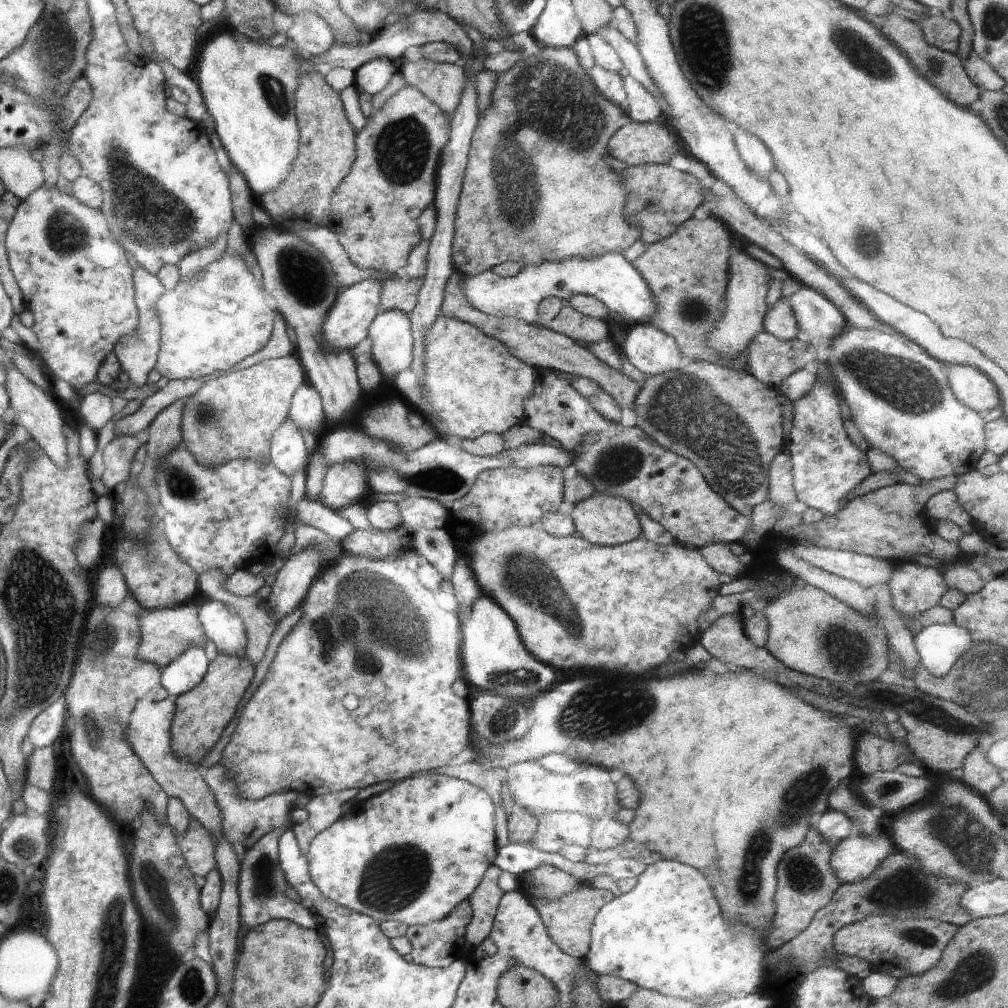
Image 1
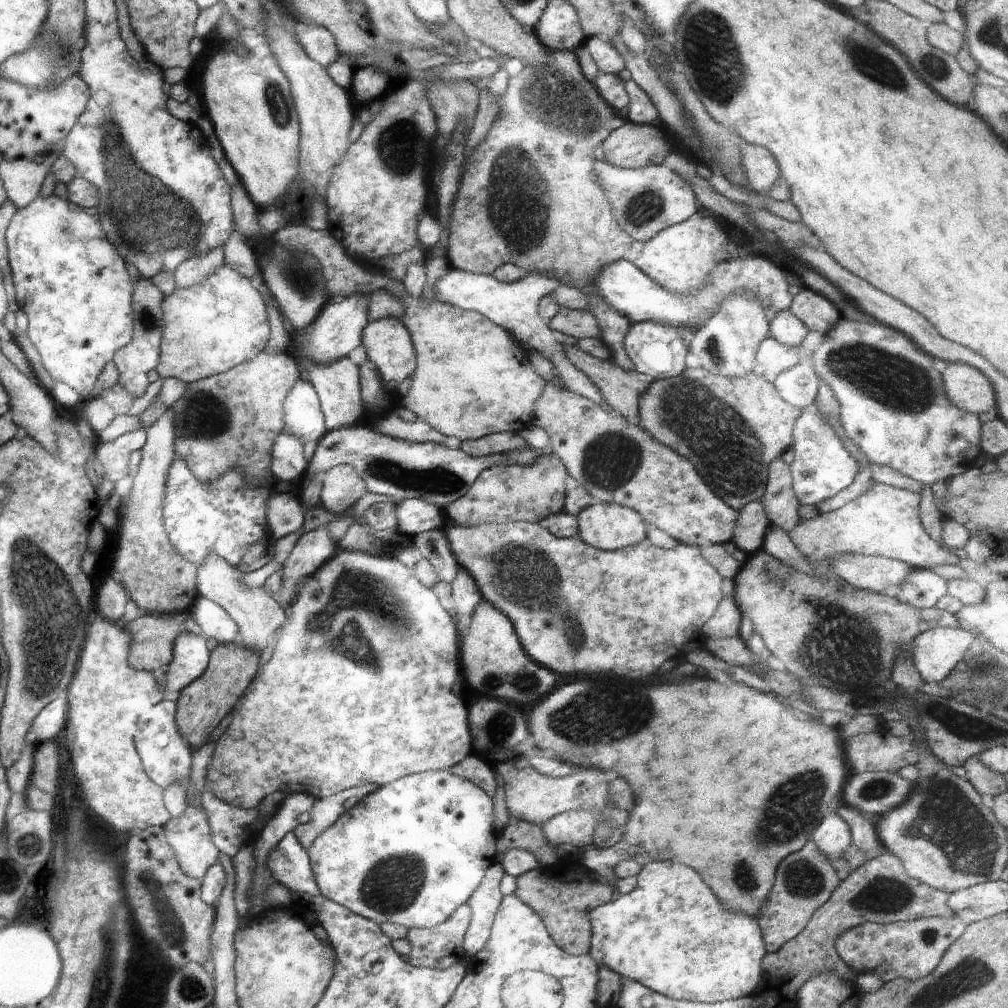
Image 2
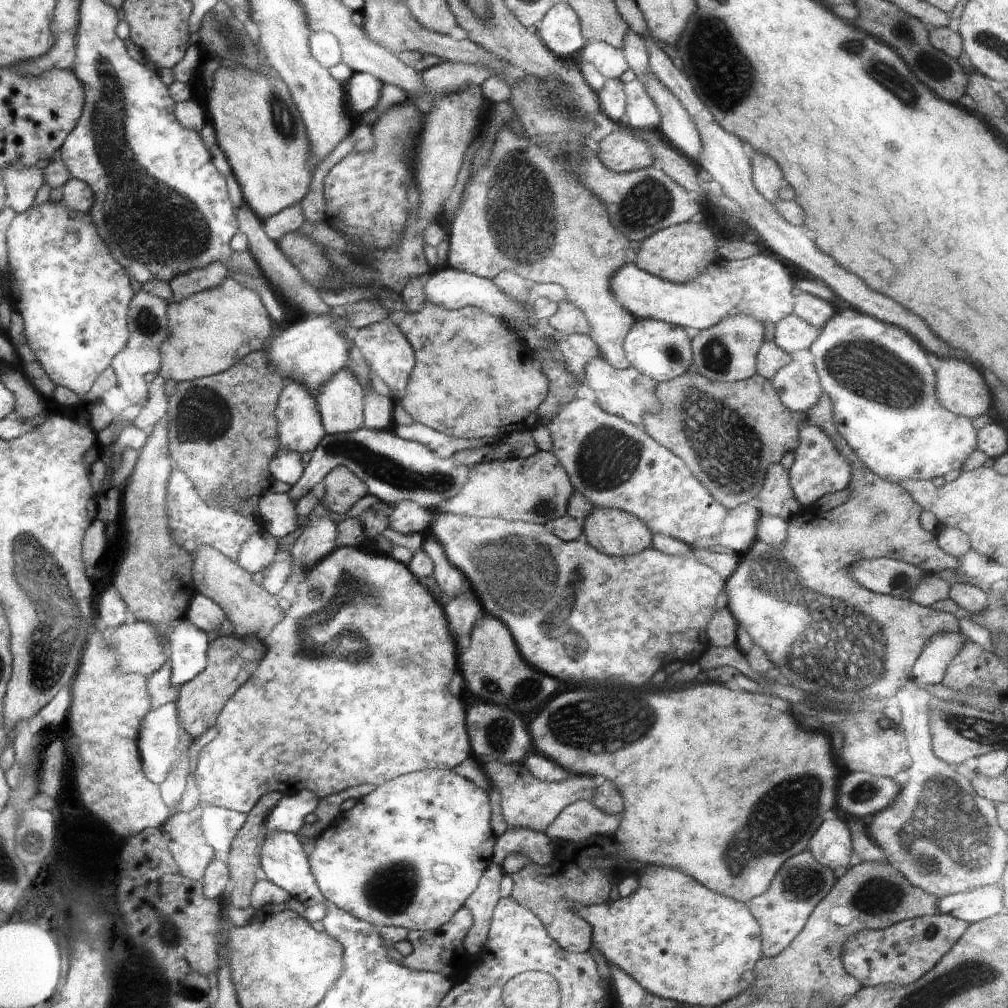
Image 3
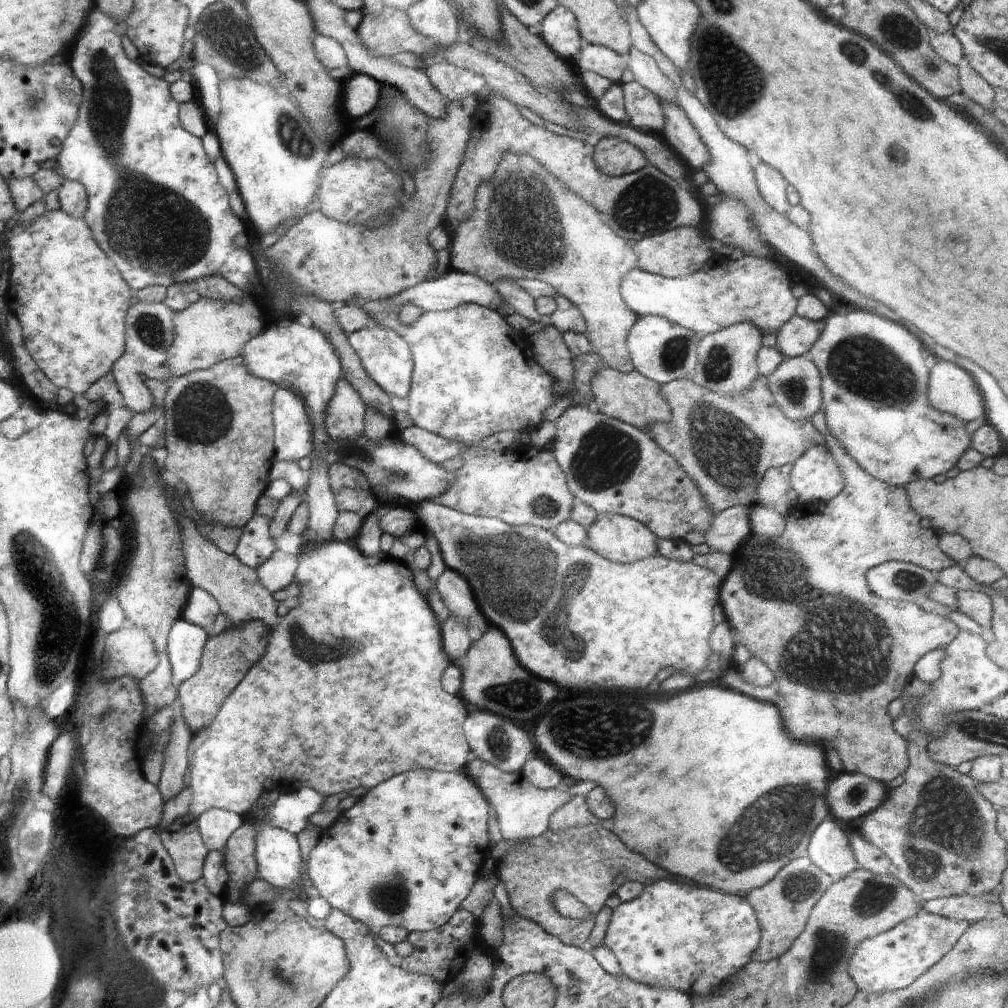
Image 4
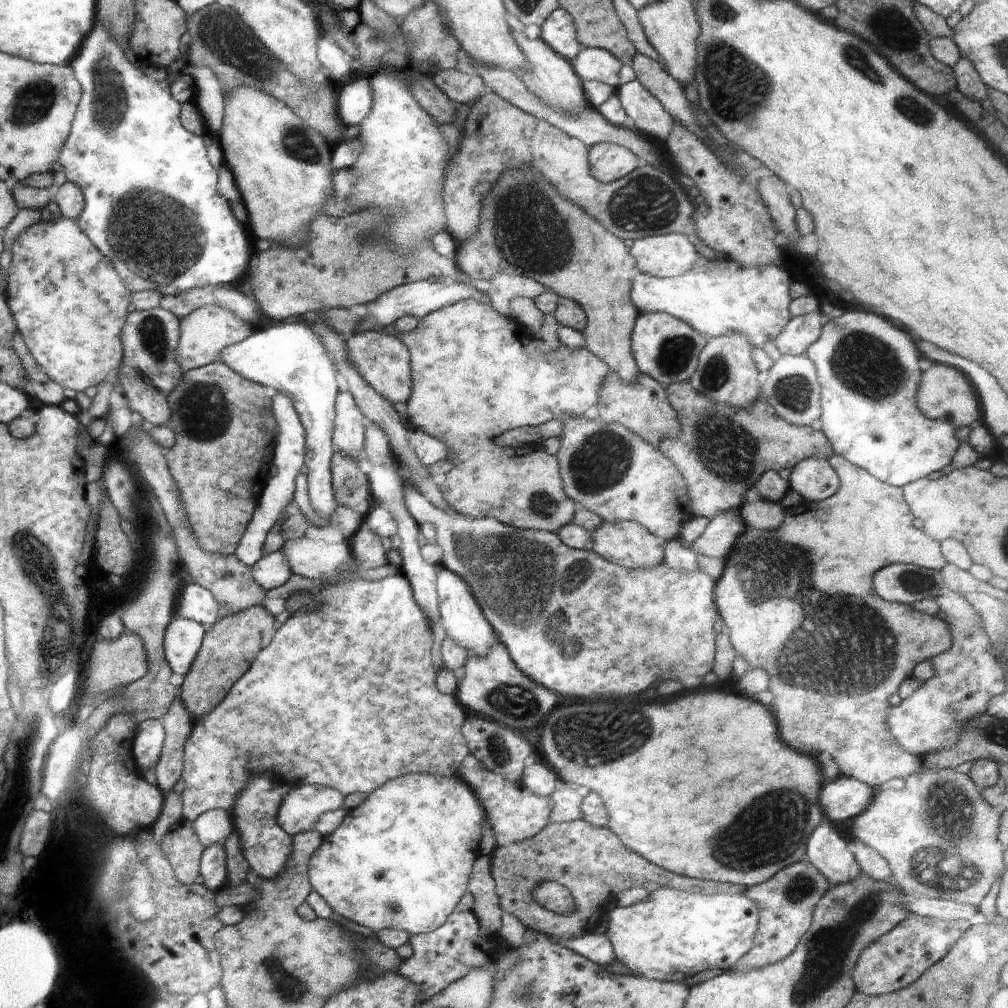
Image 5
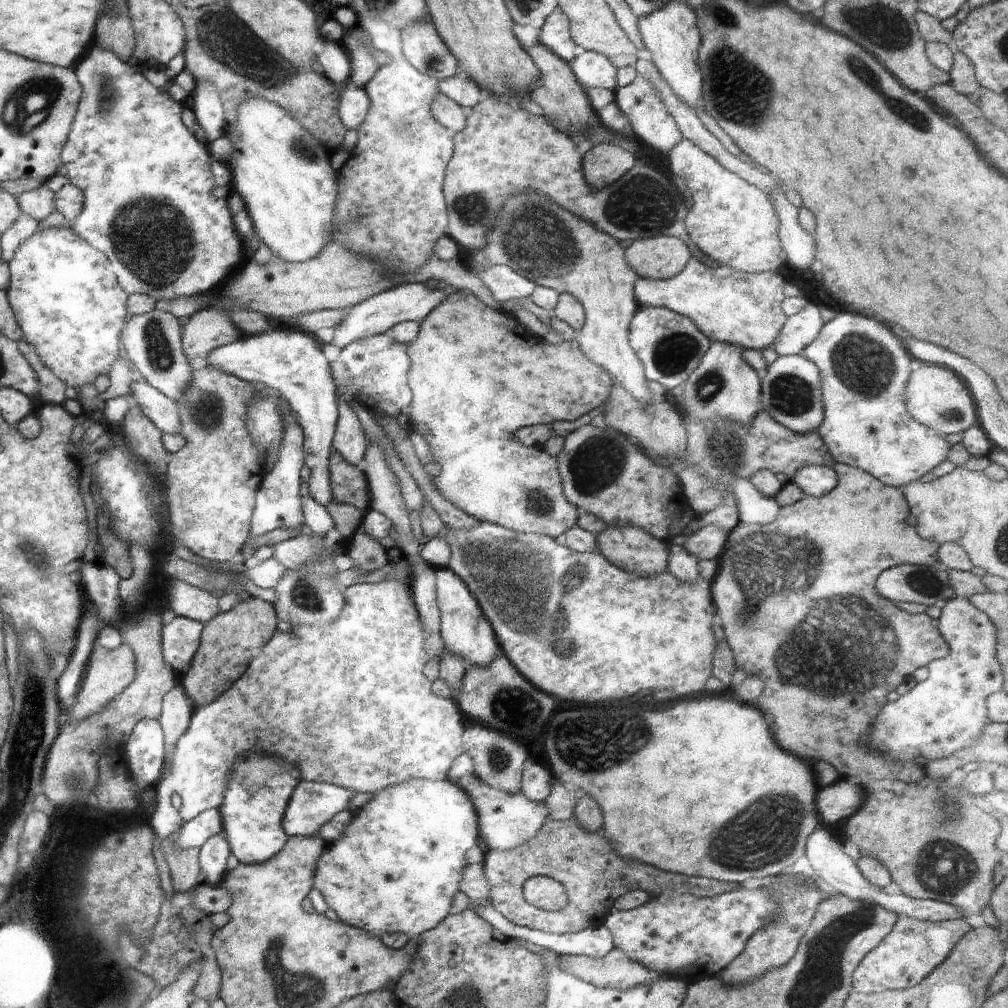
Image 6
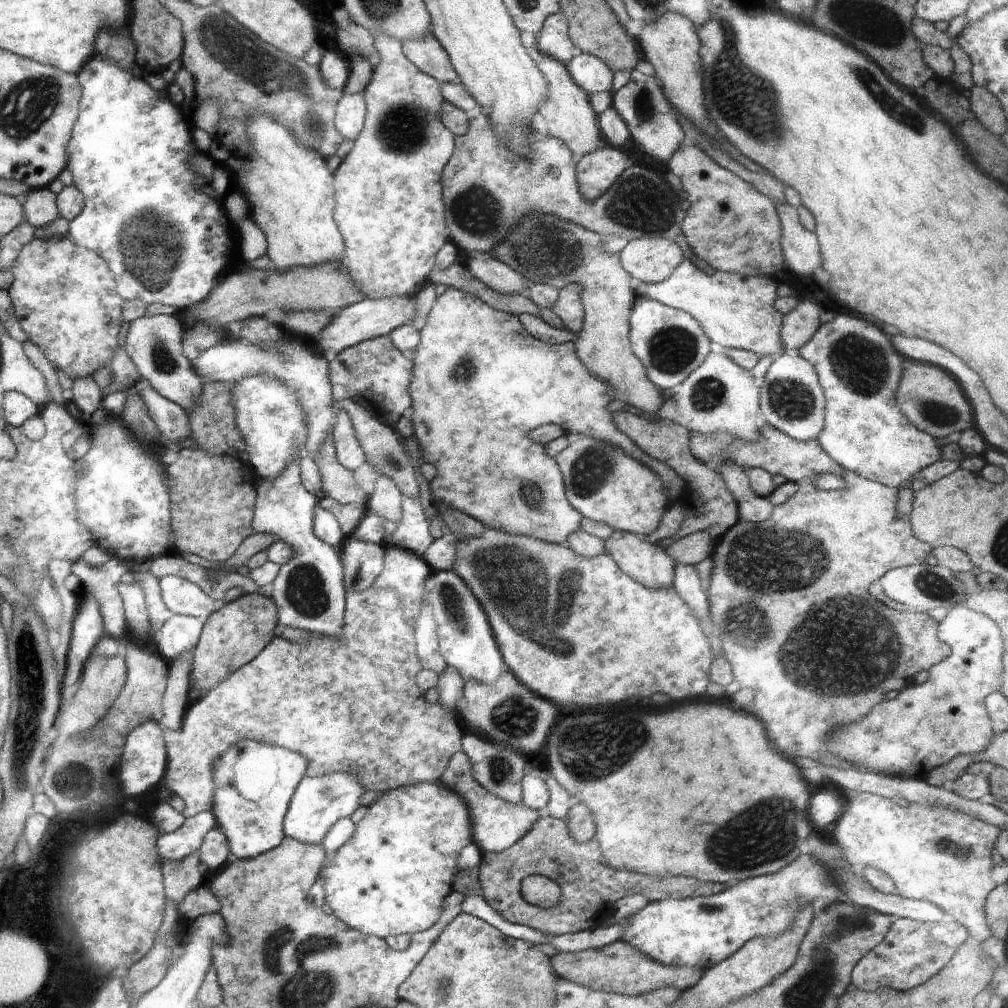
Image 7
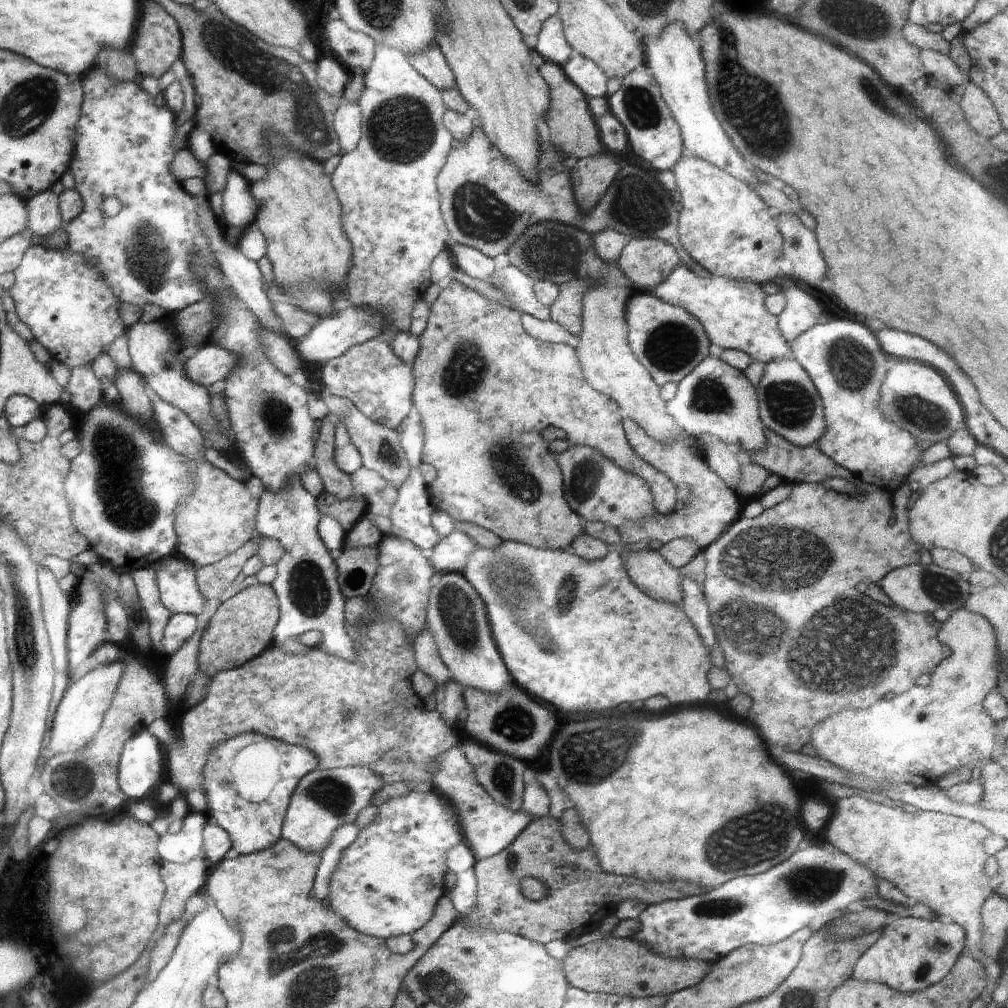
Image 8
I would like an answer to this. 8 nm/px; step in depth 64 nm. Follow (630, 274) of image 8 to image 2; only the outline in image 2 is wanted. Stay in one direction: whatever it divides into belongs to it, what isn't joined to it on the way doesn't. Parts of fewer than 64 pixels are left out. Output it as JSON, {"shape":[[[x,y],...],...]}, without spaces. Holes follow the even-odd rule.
{"shape":[[[692,216],[686,222],[666,228],[654,238],[646,240],[634,264],[664,288],[670,288],[674,292],[694,292],[696,288],[704,286],[712,270],[716,270],[722,260],[730,260],[734,252],[736,246],[728,242],[724,230],[712,218]]]}

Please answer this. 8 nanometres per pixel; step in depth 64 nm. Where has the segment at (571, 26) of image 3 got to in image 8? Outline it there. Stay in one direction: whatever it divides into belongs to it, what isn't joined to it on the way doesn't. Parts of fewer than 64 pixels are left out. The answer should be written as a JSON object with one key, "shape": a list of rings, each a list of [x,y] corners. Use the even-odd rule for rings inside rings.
{"shape":[[[550,18],[542,24],[542,30],[540,30],[538,42],[536,42],[536,52],[552,64],[560,64],[560,66],[566,64],[572,48],[564,40],[562,24],[558,18]]]}

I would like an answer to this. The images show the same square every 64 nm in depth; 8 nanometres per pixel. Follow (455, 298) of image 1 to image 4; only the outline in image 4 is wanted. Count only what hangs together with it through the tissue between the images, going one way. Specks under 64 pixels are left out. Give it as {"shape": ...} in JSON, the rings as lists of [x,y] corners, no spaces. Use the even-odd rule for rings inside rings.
{"shape":[[[604,368],[602,372],[598,372],[598,376],[594,376],[594,382],[590,386],[592,396],[592,405],[598,408],[600,414],[608,416],[608,418],[616,418],[620,422],[632,424],[644,432],[648,432],[648,438],[652,438],[652,424],[670,424],[672,422],[672,410],[666,404],[662,392],[660,392],[661,384],[644,378],[638,370],[630,372],[630,376],[622,376],[620,372],[612,370],[612,368]]]}

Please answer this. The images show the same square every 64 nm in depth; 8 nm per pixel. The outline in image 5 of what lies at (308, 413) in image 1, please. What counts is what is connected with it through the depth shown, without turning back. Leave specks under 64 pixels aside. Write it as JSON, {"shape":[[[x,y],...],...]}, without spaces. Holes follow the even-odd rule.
{"shape":[[[282,392],[276,393],[271,398],[271,408],[274,410],[274,424],[276,424],[276,430],[278,430],[278,438],[276,438],[276,448],[274,448],[274,458],[272,462],[276,472],[270,474],[264,488],[260,491],[259,497],[257,498],[256,508],[254,514],[250,518],[248,526],[236,550],[234,555],[236,559],[248,565],[253,566],[262,558],[267,555],[264,552],[264,542],[266,536],[276,524],[280,524],[281,520],[288,518],[288,506],[292,506],[294,502],[294,492],[296,492],[296,474],[300,472],[302,468],[302,462],[306,456],[306,430],[302,426],[300,416],[298,416],[298,410],[294,408],[294,402],[292,398],[284,396]]]}

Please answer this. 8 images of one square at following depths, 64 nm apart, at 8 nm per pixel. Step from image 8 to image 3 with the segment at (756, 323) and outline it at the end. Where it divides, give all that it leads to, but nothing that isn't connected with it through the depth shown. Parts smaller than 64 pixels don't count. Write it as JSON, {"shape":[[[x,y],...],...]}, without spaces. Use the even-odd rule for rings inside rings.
{"shape":[[[764,254],[750,256],[746,260],[720,260],[718,264],[710,264],[696,280],[688,280],[684,284],[670,284],[652,276],[648,272],[638,270],[636,265],[628,264],[614,276],[610,284],[614,298],[636,318],[658,318],[682,328],[694,328],[698,332],[712,328],[724,320],[730,320],[738,314],[752,316],[762,324],[776,324],[778,320],[786,318],[794,308],[792,296],[792,282],[780,262],[768,258]]]}

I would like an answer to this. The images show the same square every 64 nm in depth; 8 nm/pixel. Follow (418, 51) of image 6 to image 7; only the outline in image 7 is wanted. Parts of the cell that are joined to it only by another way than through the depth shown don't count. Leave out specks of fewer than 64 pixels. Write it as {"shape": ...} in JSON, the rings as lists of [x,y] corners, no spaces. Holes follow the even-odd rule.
{"shape":[[[424,34],[424,40],[410,40],[410,44],[404,44],[404,54],[416,68],[428,76],[434,76],[434,80],[440,80],[440,84],[456,80],[456,72],[450,68],[448,54],[435,36]]]}

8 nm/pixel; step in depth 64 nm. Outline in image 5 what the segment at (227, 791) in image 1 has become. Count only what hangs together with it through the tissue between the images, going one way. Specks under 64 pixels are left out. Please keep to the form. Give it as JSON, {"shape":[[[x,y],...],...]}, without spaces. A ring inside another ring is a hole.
{"shape":[[[210,810],[210,812],[206,812],[194,820],[192,830],[194,830],[193,836],[198,838],[204,848],[214,844],[214,842],[224,842],[228,838],[228,834],[232,832],[230,816],[226,820],[224,810]]]}

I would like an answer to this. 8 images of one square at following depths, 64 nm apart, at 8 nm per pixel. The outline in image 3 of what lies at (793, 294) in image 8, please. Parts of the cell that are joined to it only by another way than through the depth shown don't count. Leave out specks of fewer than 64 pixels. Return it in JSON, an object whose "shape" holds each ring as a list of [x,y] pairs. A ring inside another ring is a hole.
{"shape":[[[790,314],[790,318],[776,324],[774,336],[776,336],[774,340],[778,348],[782,348],[788,354],[796,354],[812,346],[812,342],[818,336],[818,330],[812,324],[808,324],[806,320],[800,320],[798,316]]]}

